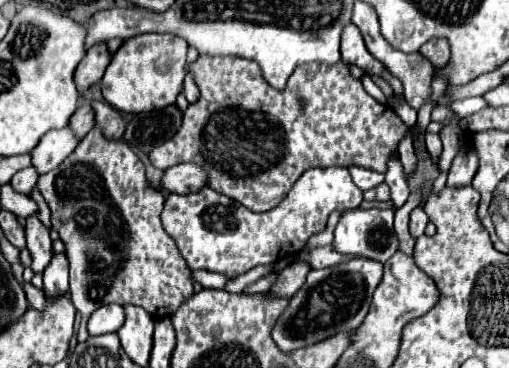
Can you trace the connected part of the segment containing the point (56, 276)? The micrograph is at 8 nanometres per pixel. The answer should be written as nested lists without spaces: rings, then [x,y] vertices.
[[[55,255],[51,265],[43,273],[45,281],[45,295],[47,297],[59,297],[69,293],[69,269],[67,269],[67,259],[65,255]]]

